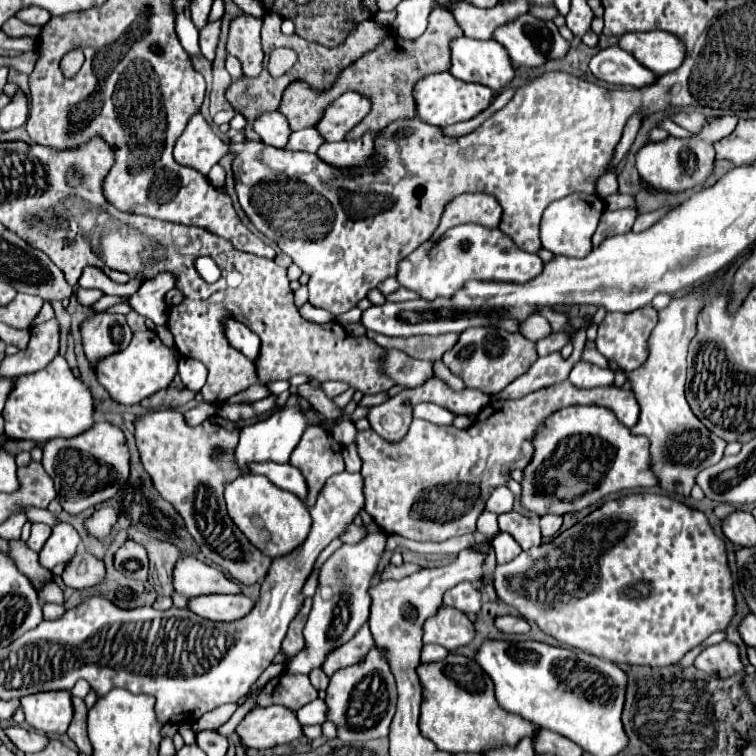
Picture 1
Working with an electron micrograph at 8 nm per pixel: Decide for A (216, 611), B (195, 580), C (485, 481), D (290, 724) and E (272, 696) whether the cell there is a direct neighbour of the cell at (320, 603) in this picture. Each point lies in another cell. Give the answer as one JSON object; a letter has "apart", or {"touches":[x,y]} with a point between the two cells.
{"A":"apart","B":"apart","C":{"touches":[380,527]},"D":"apart","E":{"touches":[296,673]}}

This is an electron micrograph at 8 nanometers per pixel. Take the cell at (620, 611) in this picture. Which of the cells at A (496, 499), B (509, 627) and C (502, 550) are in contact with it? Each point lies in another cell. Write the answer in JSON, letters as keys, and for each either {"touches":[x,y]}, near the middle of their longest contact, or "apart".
{"A":"apart","B":{"touches":[525,619]},"C":{"touches":[511,560]}}

